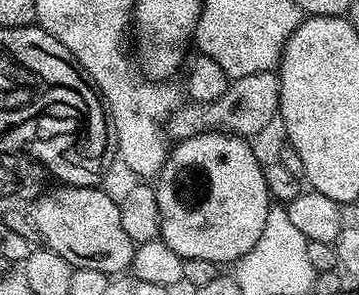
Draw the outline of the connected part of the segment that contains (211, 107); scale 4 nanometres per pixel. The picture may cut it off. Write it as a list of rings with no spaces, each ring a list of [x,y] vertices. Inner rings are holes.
[[[261,71],[233,80],[230,88],[216,101],[197,103],[186,101],[166,120],[164,127],[171,136],[179,140],[196,137],[205,131],[224,131],[243,137],[258,135],[270,122],[280,115],[279,76],[274,71]],[[186,103],[186,104],[185,104]],[[174,134],[174,135],[173,135]]]

